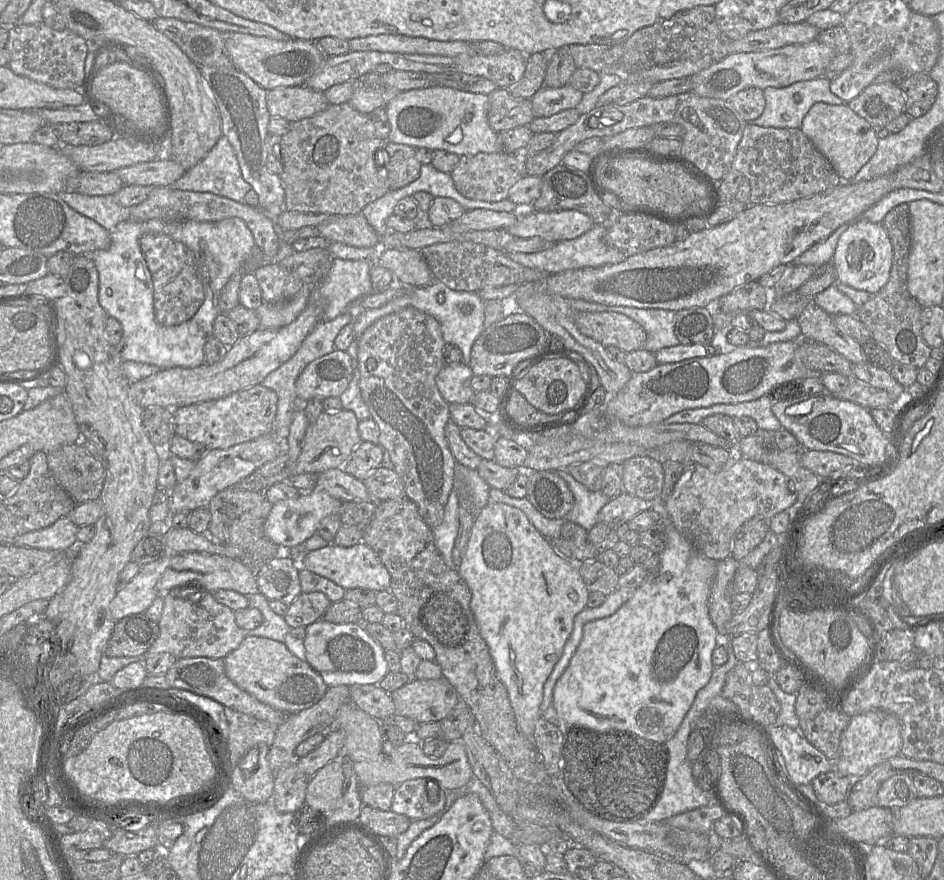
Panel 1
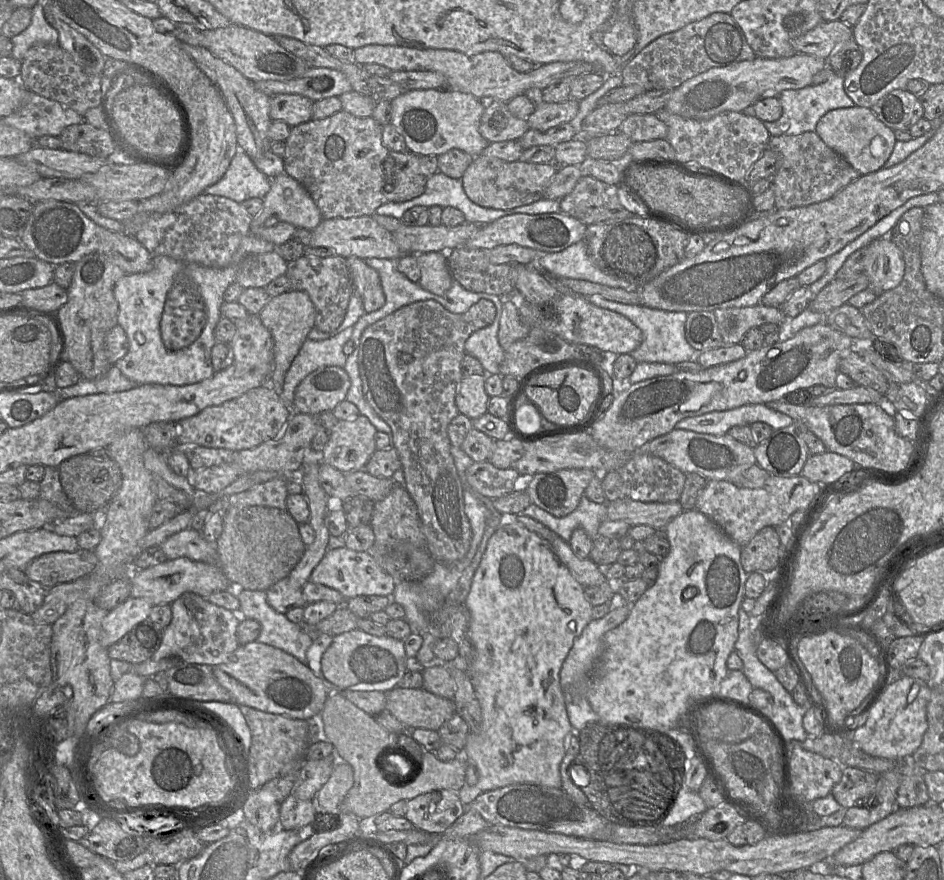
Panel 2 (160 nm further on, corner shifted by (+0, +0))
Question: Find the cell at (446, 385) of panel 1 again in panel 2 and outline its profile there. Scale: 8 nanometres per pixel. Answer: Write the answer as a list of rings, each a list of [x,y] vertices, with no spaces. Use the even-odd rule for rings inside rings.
[[[470,375],[463,377],[459,383],[455,403],[459,413],[472,419],[488,412],[489,396],[485,391],[486,375]]]

